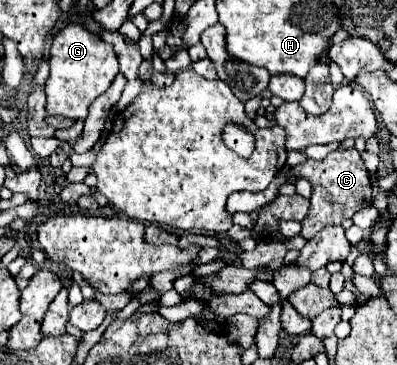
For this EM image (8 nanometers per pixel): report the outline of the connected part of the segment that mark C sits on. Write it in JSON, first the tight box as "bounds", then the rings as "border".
{"bounds":[227,148,371,238],"border":[[[349,148],[349,150],[335,150],[331,152],[325,160],[311,160],[307,158],[301,164],[293,166],[293,168],[283,168],[275,178],[273,182],[269,184],[267,190],[263,192],[233,192],[227,200],[227,210],[231,214],[235,212],[253,212],[253,210],[259,210],[261,206],[265,206],[265,202],[271,202],[275,196],[277,196],[277,190],[283,182],[287,182],[287,178],[307,178],[313,186],[313,194],[311,194],[311,208],[309,208],[309,214],[305,216],[305,220],[301,222],[303,224],[303,230],[301,230],[301,236],[303,238],[313,238],[317,232],[321,232],[325,226],[329,224],[341,224],[345,218],[353,218],[355,212],[363,210],[365,206],[371,206],[371,180],[369,180],[369,172],[363,164],[363,158],[361,154],[355,150],[355,148]]]}

